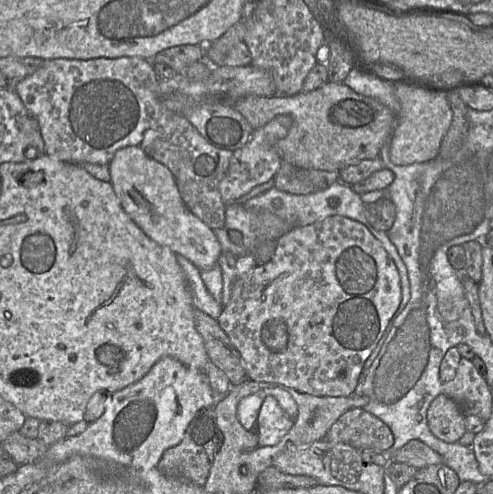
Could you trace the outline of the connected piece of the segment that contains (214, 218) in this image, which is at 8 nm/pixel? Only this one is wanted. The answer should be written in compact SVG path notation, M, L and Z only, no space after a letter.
M176 114L157 128L143 134L140 147L152 159L165 165L173 174L185 206L212 229L225 224L227 204L222 200L219 183L225 176L233 151L218 148L200 135L185 116Z

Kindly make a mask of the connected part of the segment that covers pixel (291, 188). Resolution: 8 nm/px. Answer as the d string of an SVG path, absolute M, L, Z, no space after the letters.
M282 161L274 176L274 187L291 194L310 194L339 181L339 172L305 169Z

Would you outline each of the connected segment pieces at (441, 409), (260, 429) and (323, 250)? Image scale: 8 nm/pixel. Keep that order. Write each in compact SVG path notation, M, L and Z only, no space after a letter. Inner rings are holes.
M440 393L427 410L427 424L430 432L446 443L458 442L466 432L465 415L459 406L447 395Z
M266 397L258 410L258 418L254 428L247 421L245 421L243 426L246 429L255 429L260 442L263 444L278 442L288 432L293 420L272 397Z
M331 216L291 229L278 239L270 261L235 276L230 301L217 321L239 352L247 379L278 383L314 396L341 397L354 393L363 365L400 301L399 274L382 244L361 223ZM271 319L281 319L288 327L287 345L279 352L268 349L261 339L262 327Z

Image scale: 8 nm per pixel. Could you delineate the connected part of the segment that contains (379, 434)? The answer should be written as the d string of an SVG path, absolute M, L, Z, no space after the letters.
M356 407L343 413L322 440L348 444L358 450L383 453L392 447L394 437L382 420L364 408Z

